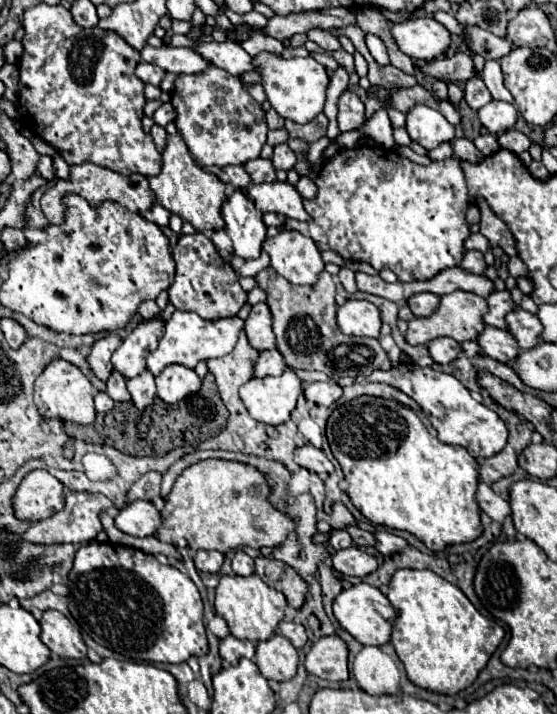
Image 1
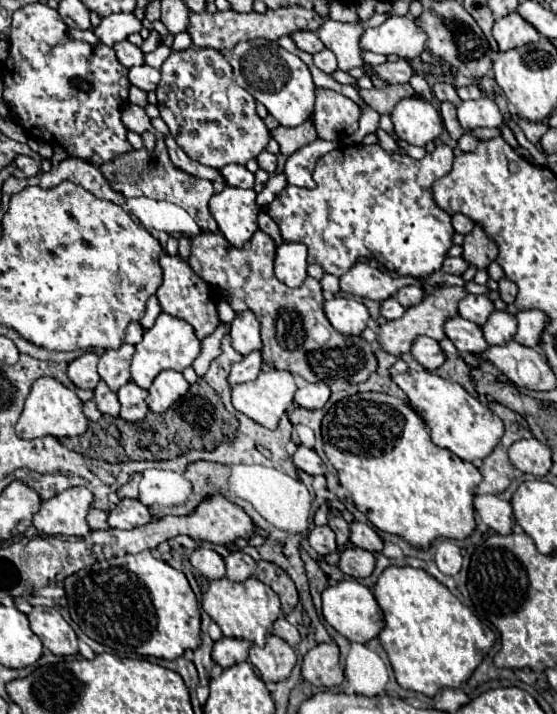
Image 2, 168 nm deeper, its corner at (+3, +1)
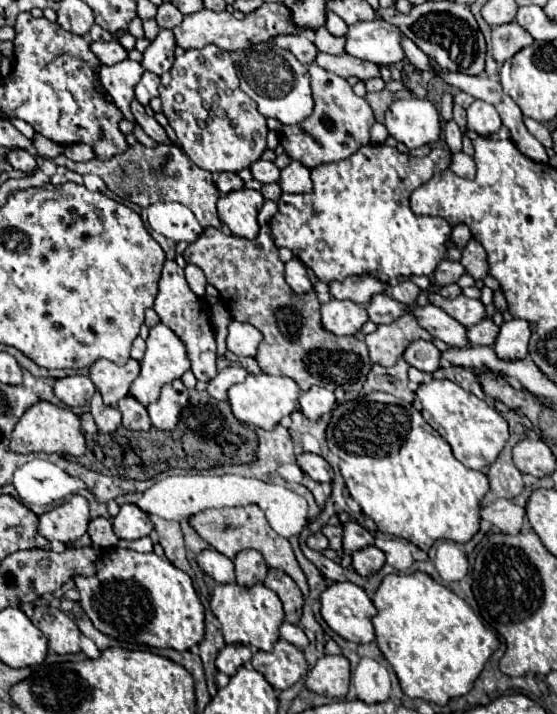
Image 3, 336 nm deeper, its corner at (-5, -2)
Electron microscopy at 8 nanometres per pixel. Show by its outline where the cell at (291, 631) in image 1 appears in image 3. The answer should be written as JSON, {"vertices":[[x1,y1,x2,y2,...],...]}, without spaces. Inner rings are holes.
{"vertices":[[283,622,283,624,281,624,281,636,283,636,287,642,291,642,293,646,297,646,297,648,305,648,305,646,309,644,305,632,303,632,299,626,289,624,289,622]]}

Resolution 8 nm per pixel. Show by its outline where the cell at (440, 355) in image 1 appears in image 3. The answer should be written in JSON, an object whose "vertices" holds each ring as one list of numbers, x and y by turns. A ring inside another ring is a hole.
{"vertices":[[415,340,411,342,405,352,403,358,409,366,415,366,421,372,435,372,439,368,439,350,425,340]]}

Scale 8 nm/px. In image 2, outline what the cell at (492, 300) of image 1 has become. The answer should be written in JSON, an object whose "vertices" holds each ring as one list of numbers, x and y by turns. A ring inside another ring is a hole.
{"vertices":[[469,293,463,299,463,303,459,303,459,315,477,325,485,325,493,311,495,311,495,305,487,295,471,295]]}

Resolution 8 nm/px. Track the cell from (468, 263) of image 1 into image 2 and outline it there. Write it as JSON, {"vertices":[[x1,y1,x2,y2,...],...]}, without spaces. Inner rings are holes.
{"vertices":[[447,257,443,263,443,271,453,273,453,275,463,275,467,271,469,263,463,257]]}

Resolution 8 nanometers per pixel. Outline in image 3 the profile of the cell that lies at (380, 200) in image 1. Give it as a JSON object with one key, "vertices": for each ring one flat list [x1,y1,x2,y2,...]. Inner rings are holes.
{"vertices":[[367,144,359,148,351,158,335,164,323,164,311,170,313,192,309,194,281,194,277,214,271,218,271,238,277,248,285,246,295,256,299,256,321,282,343,280,355,274,367,274,383,282,395,282,401,276,413,274,433,274,435,266,447,258,447,240,451,236,451,226,443,218,417,216,409,208,409,196,433,174,447,170,451,154,445,146,433,146,433,150,423,156,401,154,397,148,385,144]]}

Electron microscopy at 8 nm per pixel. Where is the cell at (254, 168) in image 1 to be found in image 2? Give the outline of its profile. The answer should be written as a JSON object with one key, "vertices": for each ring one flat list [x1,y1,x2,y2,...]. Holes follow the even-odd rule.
{"vertices":[[227,165,221,169,225,183,233,185,233,187,243,187,243,189,253,189,255,185,255,175,245,167,245,165]]}

